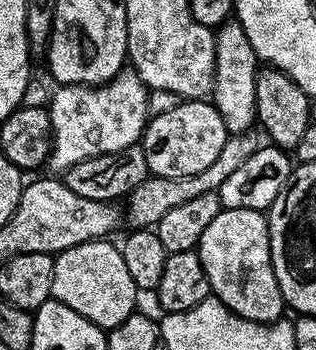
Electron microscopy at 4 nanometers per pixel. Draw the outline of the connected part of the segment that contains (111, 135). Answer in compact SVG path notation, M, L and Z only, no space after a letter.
M122 69L111 82L102 83L100 87L61 85L56 90L53 100L47 103L53 126L53 148L47 164L48 170L53 170L50 172L64 173L71 165L87 161L87 157L119 153L138 146L149 117L149 91L136 71Z

